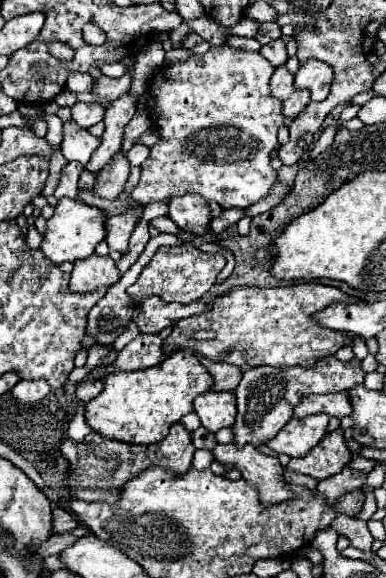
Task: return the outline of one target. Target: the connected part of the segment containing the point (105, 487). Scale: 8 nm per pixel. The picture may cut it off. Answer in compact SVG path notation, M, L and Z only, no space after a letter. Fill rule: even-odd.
M180 422L170 428L168 436L162 442L150 444L150 446L136 446L136 444L108 440L94 432L86 436L86 440L80 444L74 440L66 440L62 444L62 454L70 462L70 472L68 472L70 494L74 494L80 500L88 500L88 502L100 502L100 500L114 502L120 488L148 466L162 466L162 468L174 470L176 474L184 474L192 464L194 452L196 448L192 444L192 436ZM92 466L98 466L98 468L92 468ZM84 470L96 470L96 472L84 472Z

